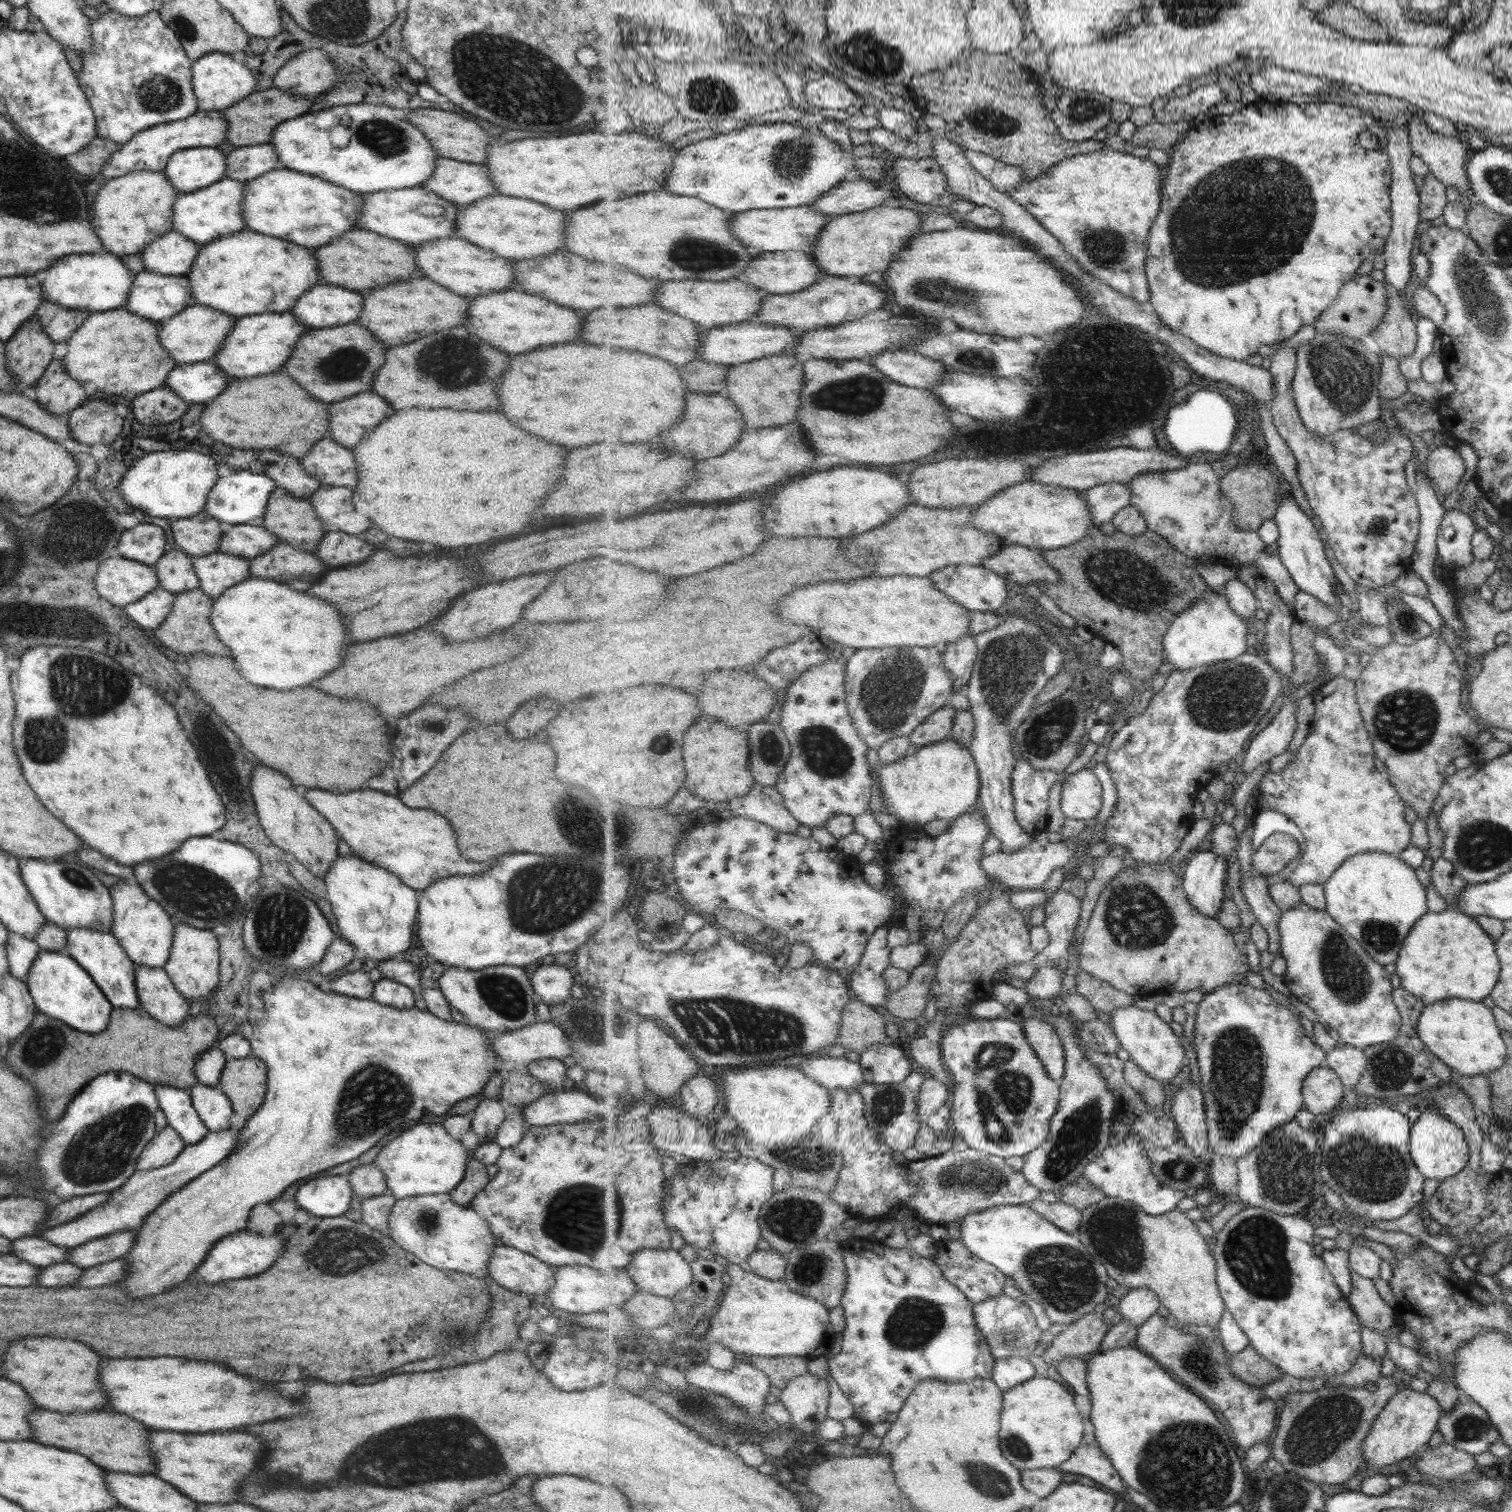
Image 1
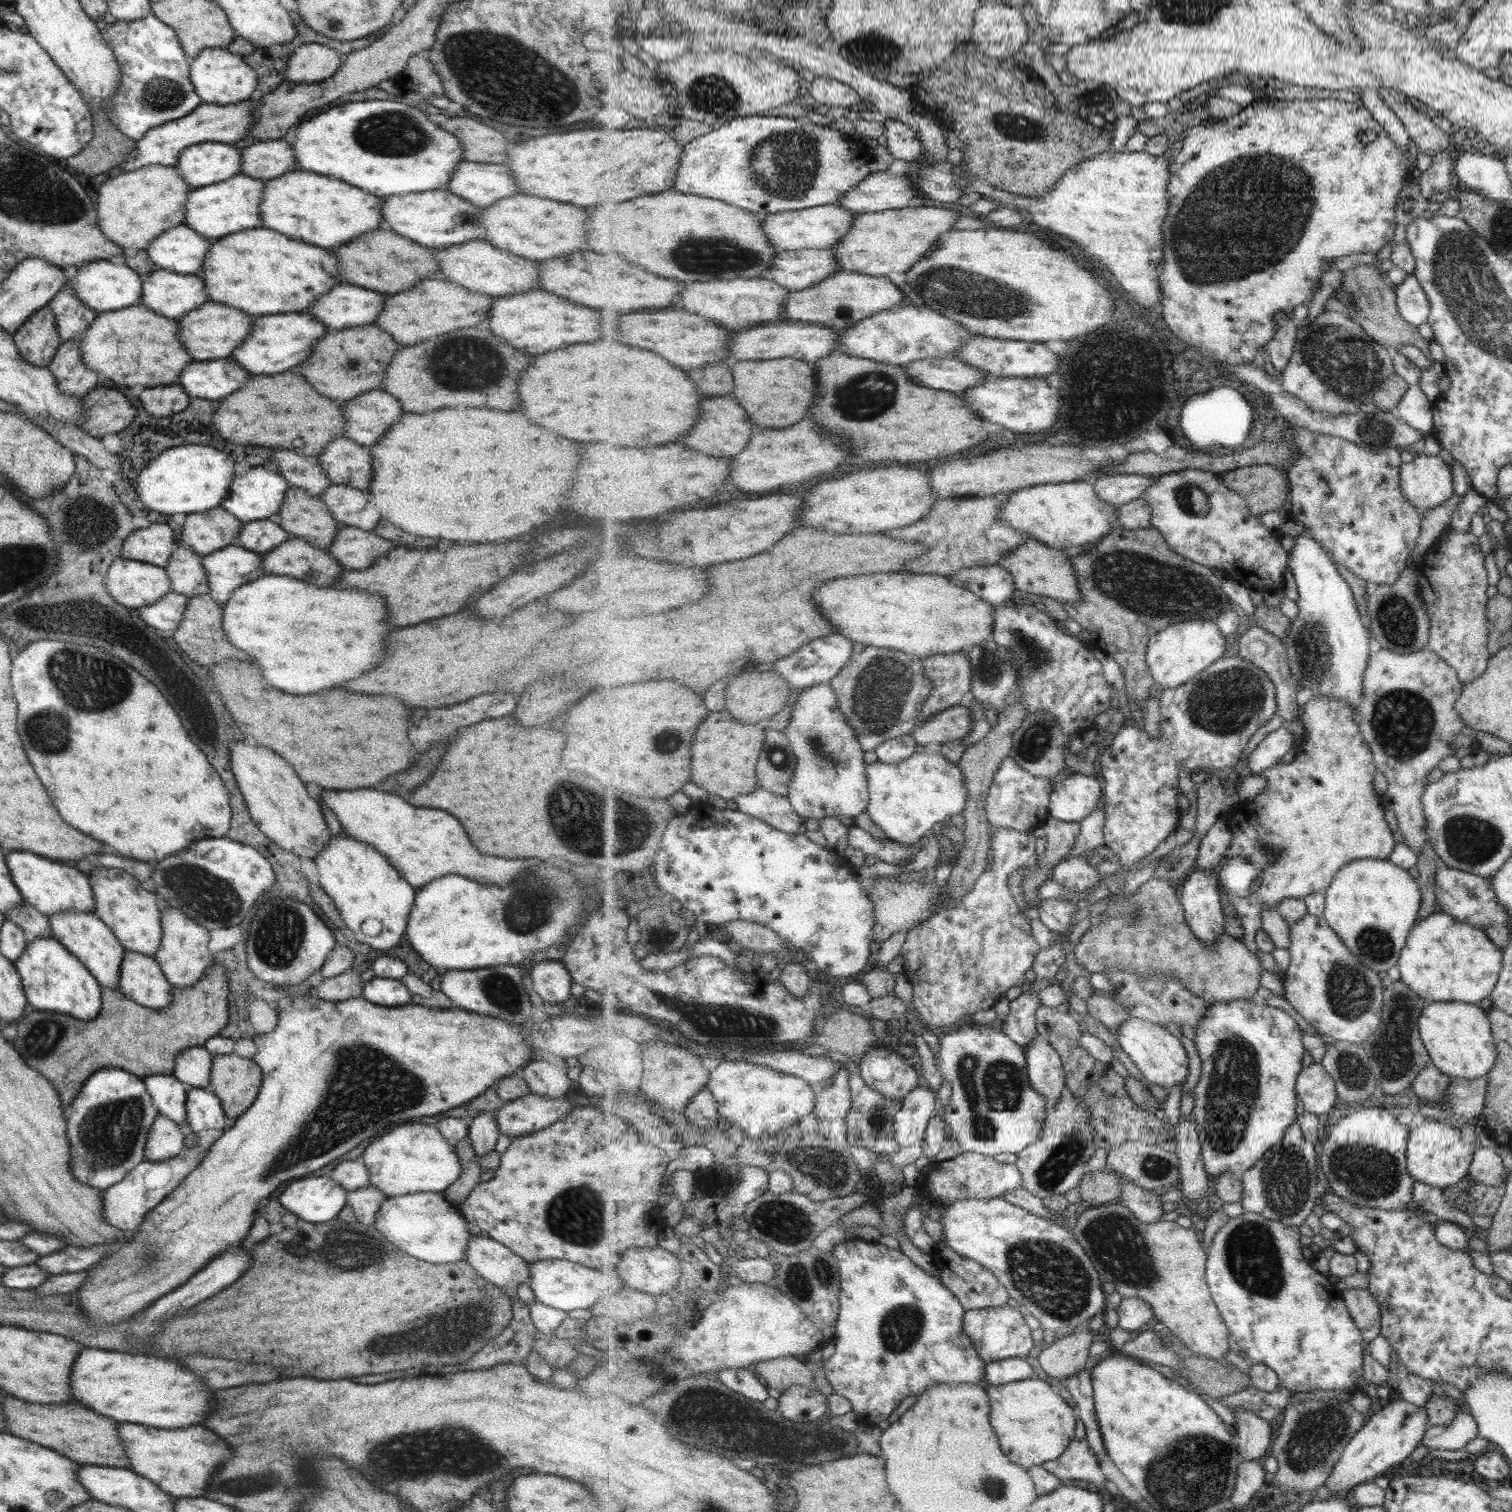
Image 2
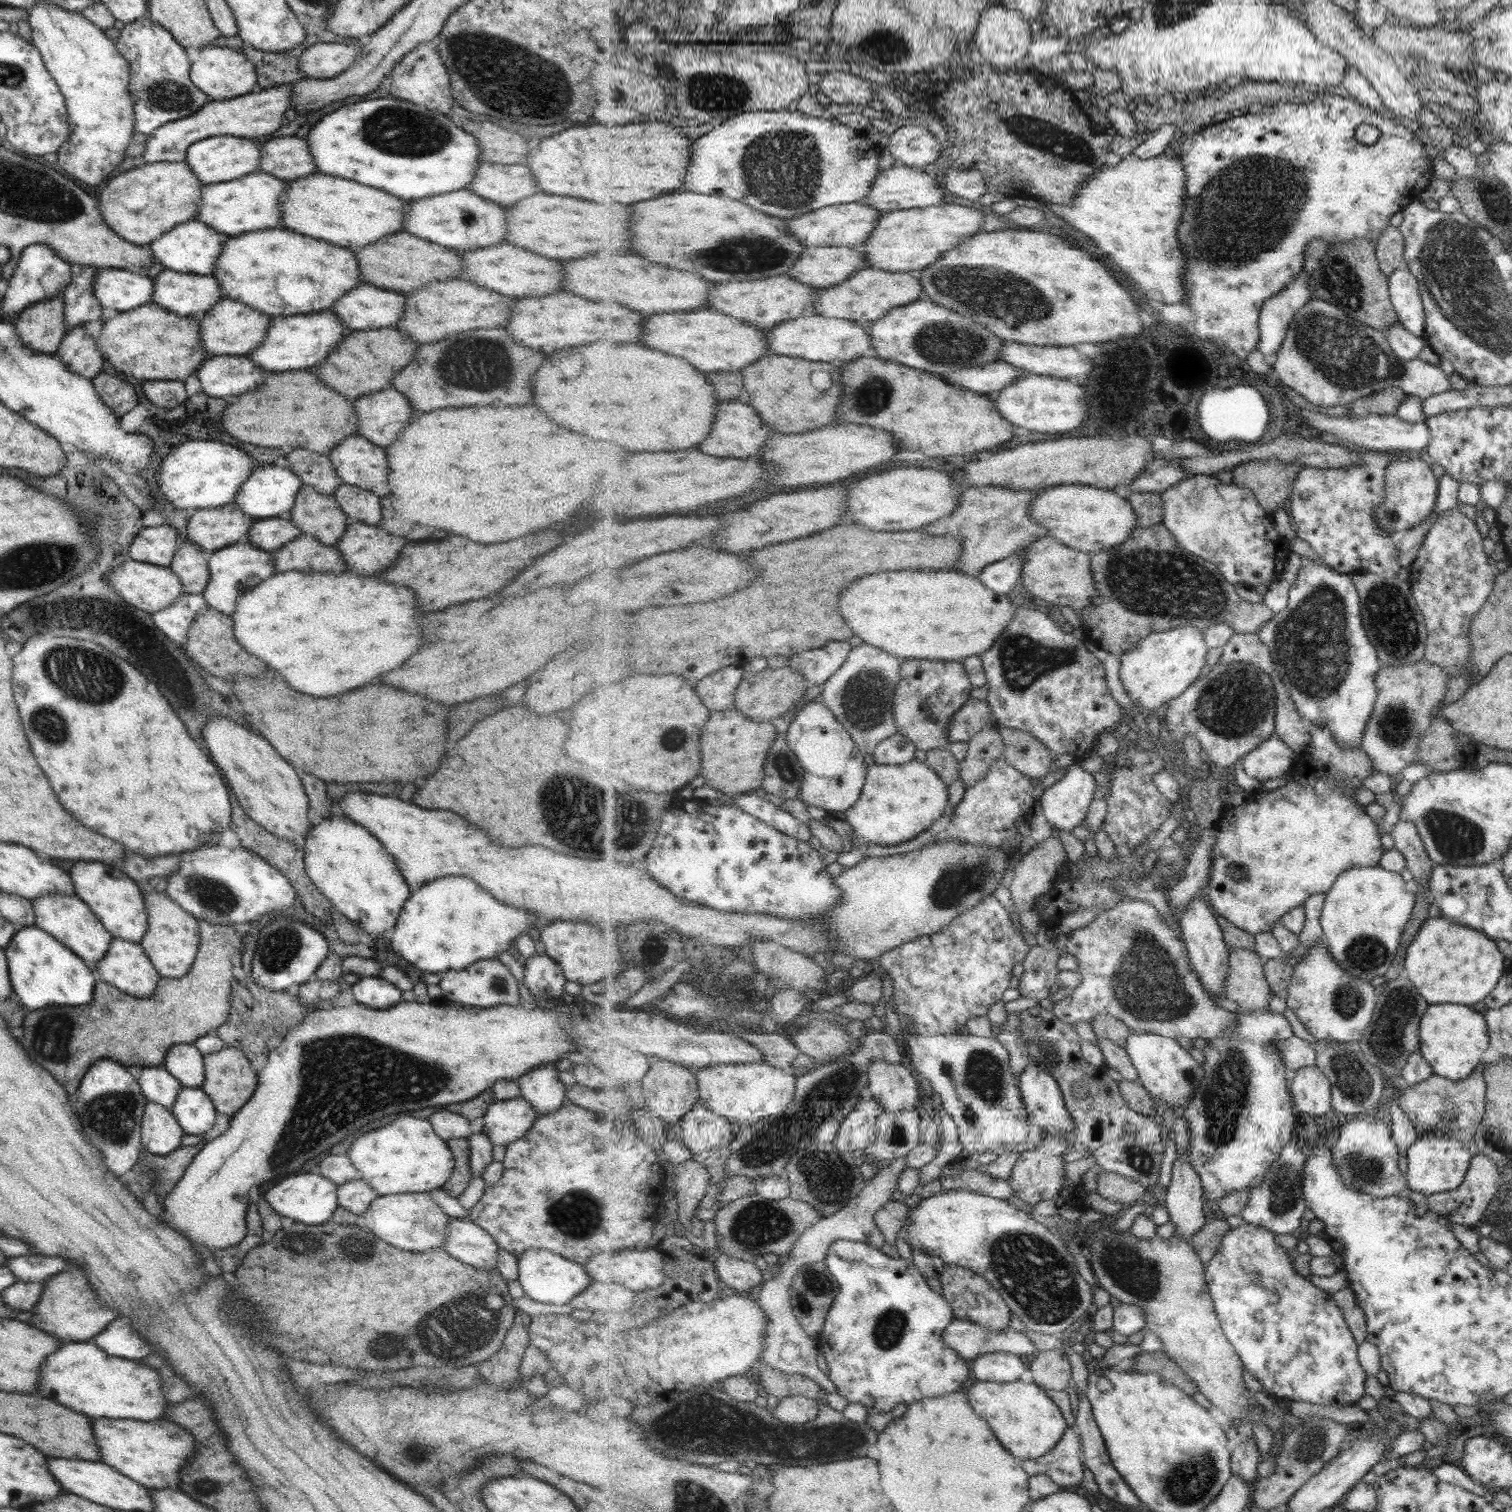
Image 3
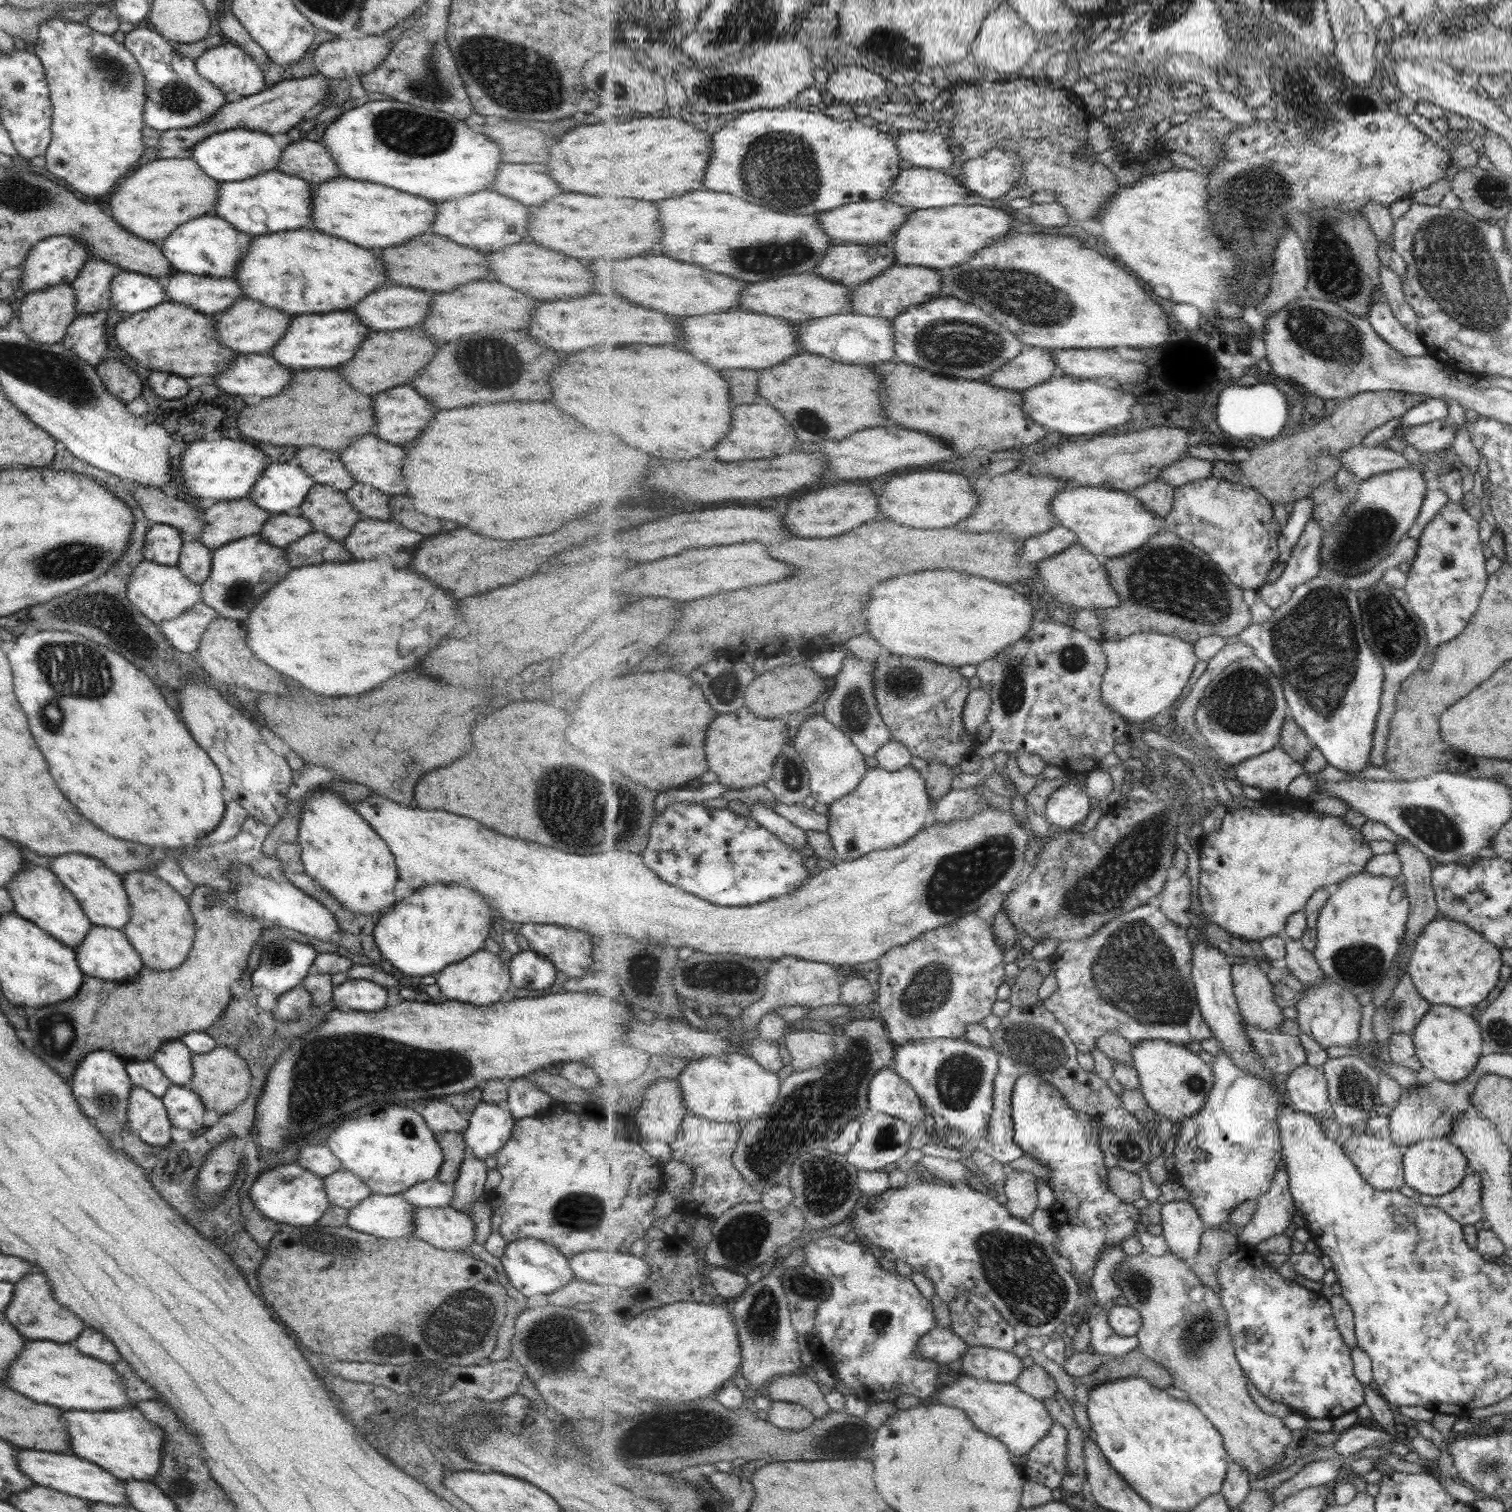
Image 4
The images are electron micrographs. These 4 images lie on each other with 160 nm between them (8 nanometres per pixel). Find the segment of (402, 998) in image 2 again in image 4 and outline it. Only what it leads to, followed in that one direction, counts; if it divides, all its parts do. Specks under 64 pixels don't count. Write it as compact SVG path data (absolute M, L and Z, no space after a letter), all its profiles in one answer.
M346 978L332 988L331 1001L334 1006L347 1006L357 1012L376 1011L385 1007L385 987L370 980Z

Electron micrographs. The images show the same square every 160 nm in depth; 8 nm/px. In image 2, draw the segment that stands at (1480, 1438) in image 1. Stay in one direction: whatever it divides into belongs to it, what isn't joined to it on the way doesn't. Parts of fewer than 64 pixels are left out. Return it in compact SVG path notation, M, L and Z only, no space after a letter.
M1467 1412L1454 1414L1453 1420L1445 1426L1427 1426L1421 1443L1429 1449L1459 1450L1476 1437L1476 1422Z

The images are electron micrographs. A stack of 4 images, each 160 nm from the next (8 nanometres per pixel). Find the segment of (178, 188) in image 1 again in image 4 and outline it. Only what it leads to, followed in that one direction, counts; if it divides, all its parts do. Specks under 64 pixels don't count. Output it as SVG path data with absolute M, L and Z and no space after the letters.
M239 128L205 137L191 150L190 158L209 178L217 182L236 182L275 169L281 159L281 150L269 134Z

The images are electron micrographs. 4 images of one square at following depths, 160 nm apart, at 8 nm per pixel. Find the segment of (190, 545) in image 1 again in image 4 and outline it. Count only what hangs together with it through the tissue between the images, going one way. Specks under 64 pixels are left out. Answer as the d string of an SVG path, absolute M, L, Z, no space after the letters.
M249 497L217 501L202 511L204 527L198 541L214 551L232 540L257 535L270 516Z

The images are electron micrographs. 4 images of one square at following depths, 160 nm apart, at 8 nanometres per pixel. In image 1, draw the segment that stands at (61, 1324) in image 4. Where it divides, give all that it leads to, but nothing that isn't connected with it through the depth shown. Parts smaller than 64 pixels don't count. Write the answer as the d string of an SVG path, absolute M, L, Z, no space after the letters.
M277 974L277 978L272 985L273 991L271 993L261 992L260 994L266 1016L247 1025L250 1052L253 1056L261 1059L266 1066L267 1088L263 1104L257 1108L257 1112L253 1112L247 1118L242 1129L236 1134L237 1142L234 1142L231 1154L219 1160L215 1166L208 1168L203 1174L190 1180L178 1191L171 1193L143 1220L140 1228L136 1229L132 1245L126 1255L121 1258L126 1262L124 1264L124 1277L115 1282L118 1284L118 1288L124 1294L128 1294L130 1298L143 1298L143 1296L149 1296L149 1294L159 1294L159 1292L165 1292L169 1288L178 1286L178 1284L183 1284L186 1282L187 1276L202 1263L208 1250L216 1241L246 1228L250 1209L255 1204L268 1203L277 1199L289 1184L299 1180L299 1178L305 1178L309 1174L327 1170L327 1168L337 1166L337 1164L352 1162L357 1156L361 1156L365 1150L369 1150L383 1134L391 1132L391 1128L399 1126L405 1120L419 1120L425 1114L429 1114L429 1118L431 1116L440 1117L449 1111L451 1106L480 1093L490 1078L495 1076L496 1069L501 1063L500 1058L492 1051L492 1044L487 1038L487 1032L453 1020L441 1020L427 1010L419 1010L414 1006L410 1009L399 1010L379 1004L371 998L359 1000L335 994L331 990L323 992L311 982L289 976L289 974L287 976Z

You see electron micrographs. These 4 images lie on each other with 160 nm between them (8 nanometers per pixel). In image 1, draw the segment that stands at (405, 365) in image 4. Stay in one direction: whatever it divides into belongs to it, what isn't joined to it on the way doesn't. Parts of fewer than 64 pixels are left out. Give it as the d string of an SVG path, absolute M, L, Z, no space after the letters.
M345 324L339 328L307 329L295 343L292 354L285 364L287 376L319 402L337 402L371 390L375 372L383 364L385 346L375 340L367 328Z

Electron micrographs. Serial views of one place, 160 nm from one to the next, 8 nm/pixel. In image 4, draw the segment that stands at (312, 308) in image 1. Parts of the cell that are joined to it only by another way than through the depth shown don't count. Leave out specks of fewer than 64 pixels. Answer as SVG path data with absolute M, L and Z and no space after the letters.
M387 284L387 286L377 288L375 292L371 293L371 296L365 296L363 300L359 301L359 304L356 304L356 318L375 332L394 331L409 328L409 326L417 326L419 322L425 320L427 310L429 310L431 294L427 294L427 292L401 285Z

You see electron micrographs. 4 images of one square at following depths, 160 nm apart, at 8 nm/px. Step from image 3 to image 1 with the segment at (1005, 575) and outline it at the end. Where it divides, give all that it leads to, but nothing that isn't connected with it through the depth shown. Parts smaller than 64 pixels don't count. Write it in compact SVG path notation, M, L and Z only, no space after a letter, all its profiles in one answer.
M949 565L934 572L930 578L941 592L970 612L1000 613L1001 606L1007 601L1007 590L1011 584L1008 579L991 569L971 565Z

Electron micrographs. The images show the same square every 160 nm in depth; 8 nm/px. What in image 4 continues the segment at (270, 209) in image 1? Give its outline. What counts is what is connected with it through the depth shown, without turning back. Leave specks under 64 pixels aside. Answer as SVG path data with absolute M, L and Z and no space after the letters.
M343 175L324 181L319 186L311 186L311 190L315 194L312 196L313 228L365 249L399 246L410 238L421 236L431 228L436 215L436 204L432 200L379 184L351 180Z

